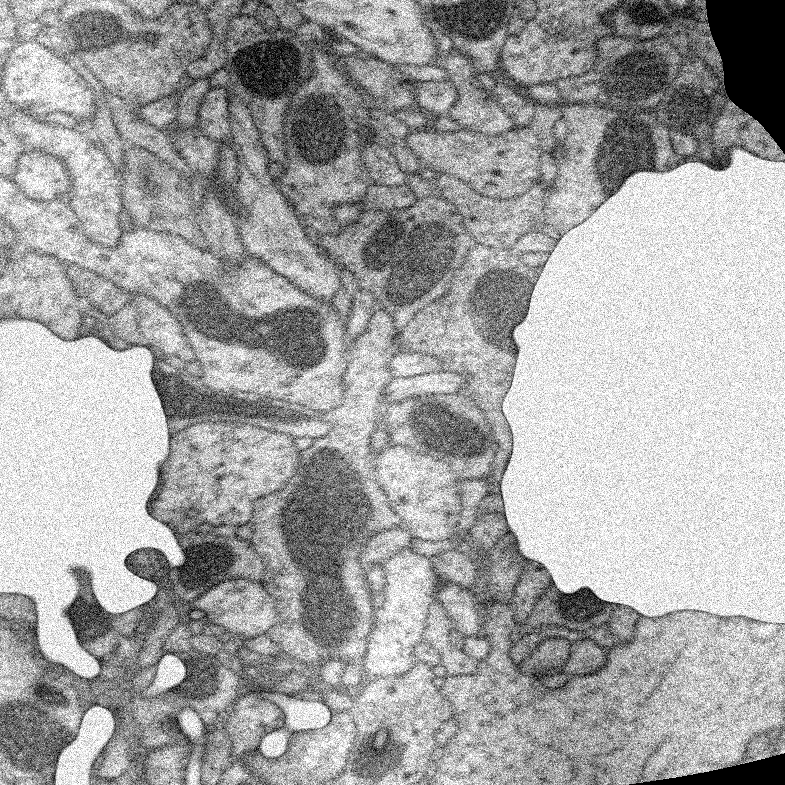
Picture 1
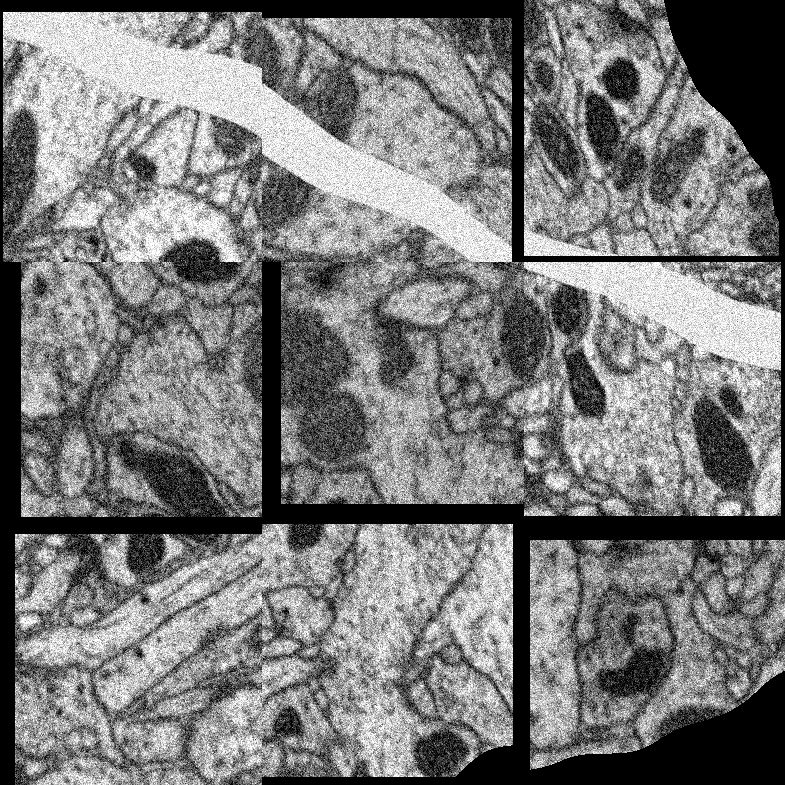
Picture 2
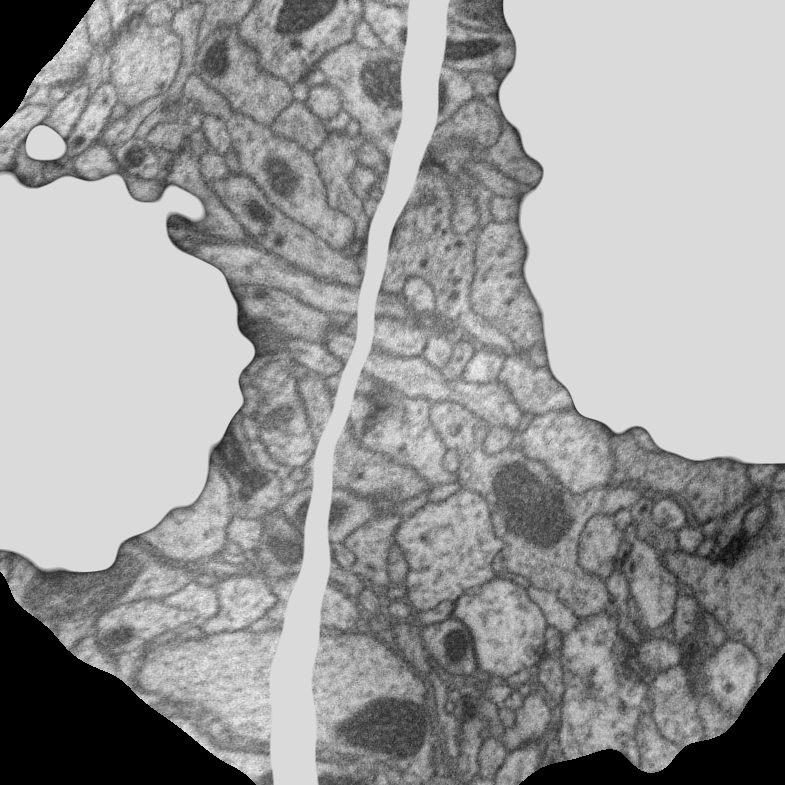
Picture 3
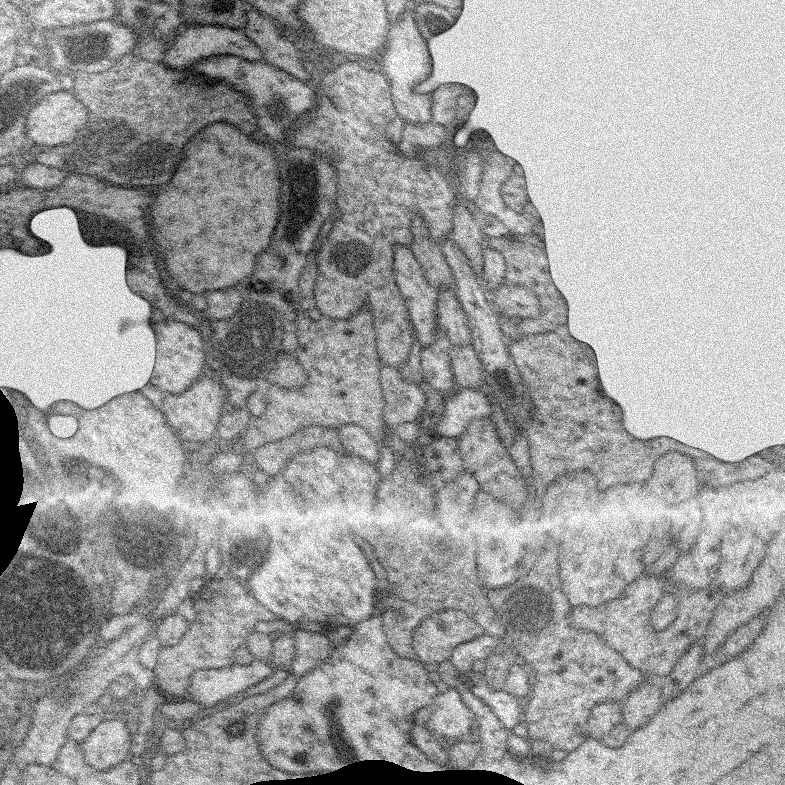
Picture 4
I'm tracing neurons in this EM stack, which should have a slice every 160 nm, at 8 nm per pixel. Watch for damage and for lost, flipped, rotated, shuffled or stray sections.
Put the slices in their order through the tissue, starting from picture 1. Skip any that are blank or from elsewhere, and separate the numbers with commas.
1, 3, 4, 2

